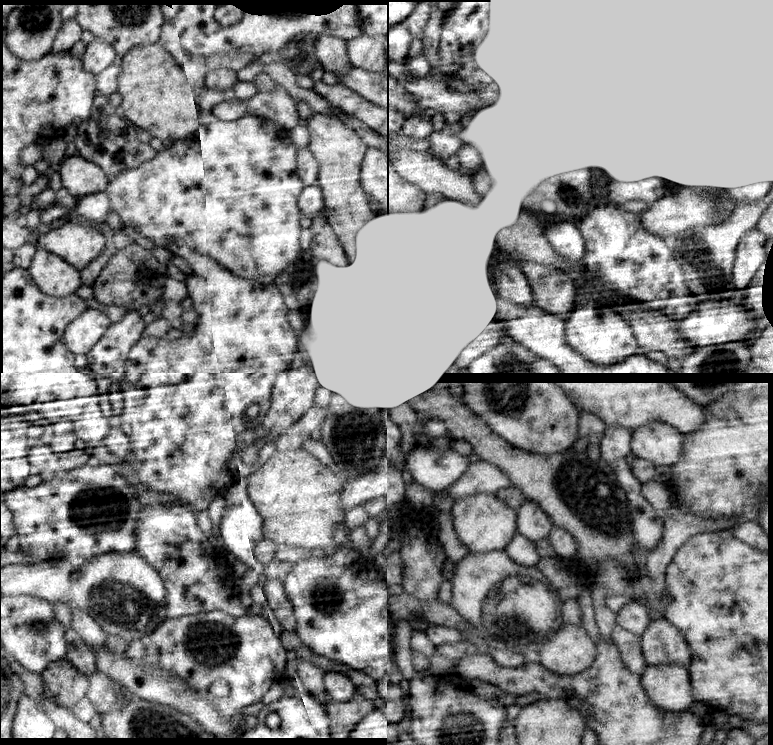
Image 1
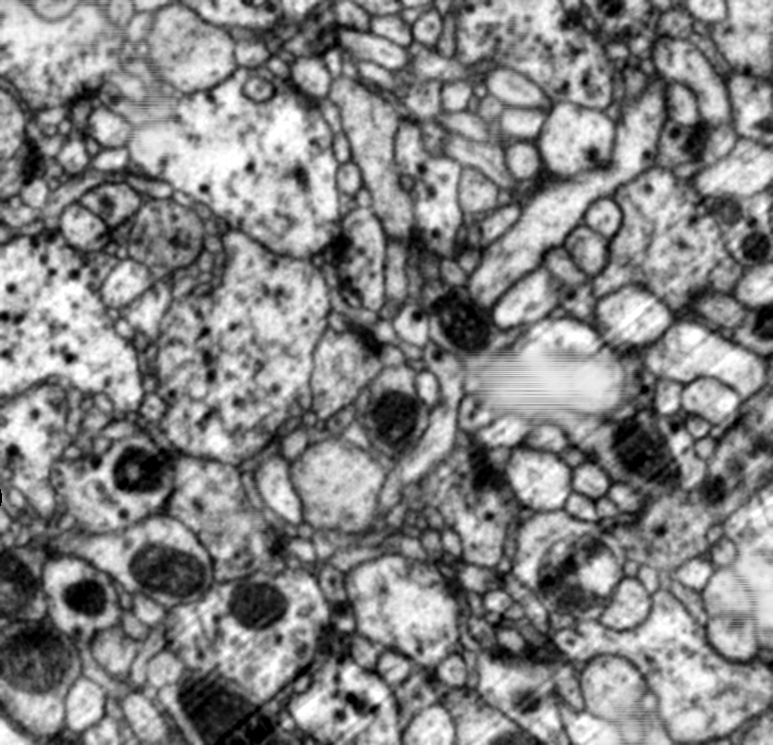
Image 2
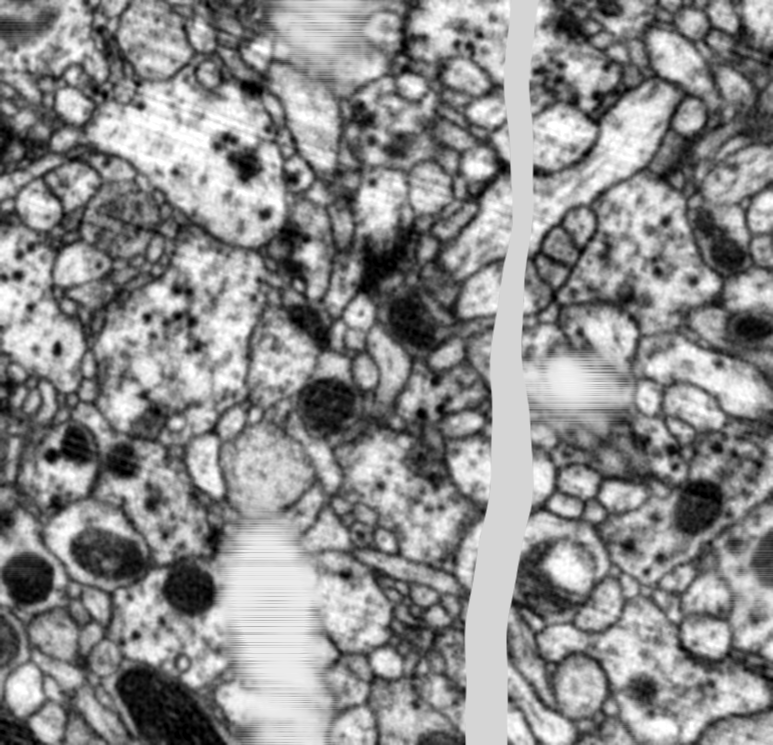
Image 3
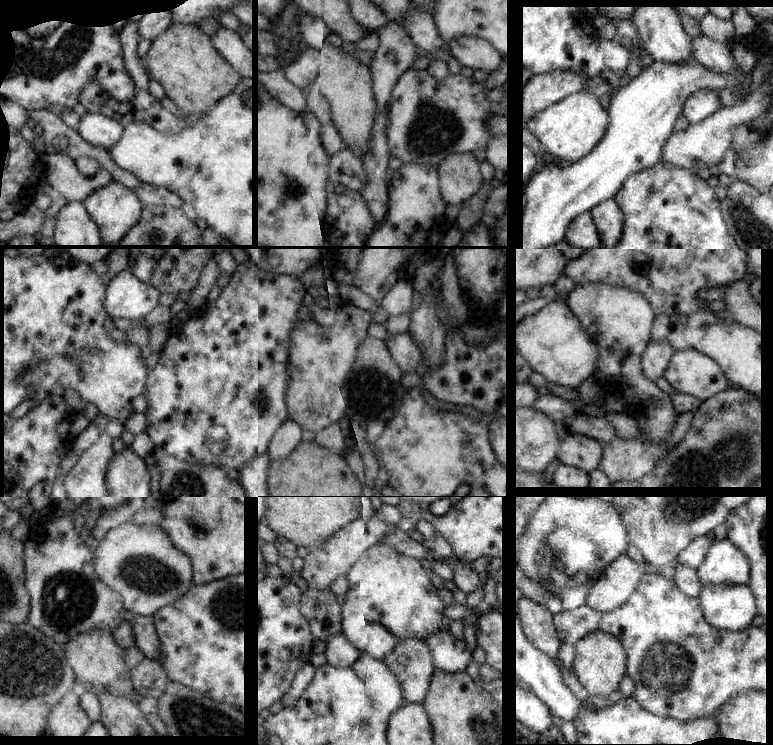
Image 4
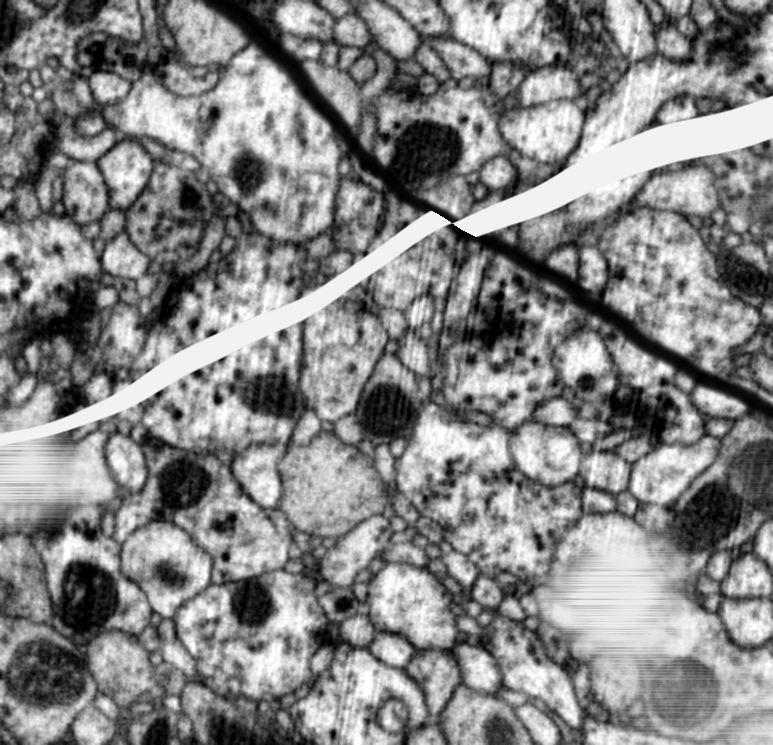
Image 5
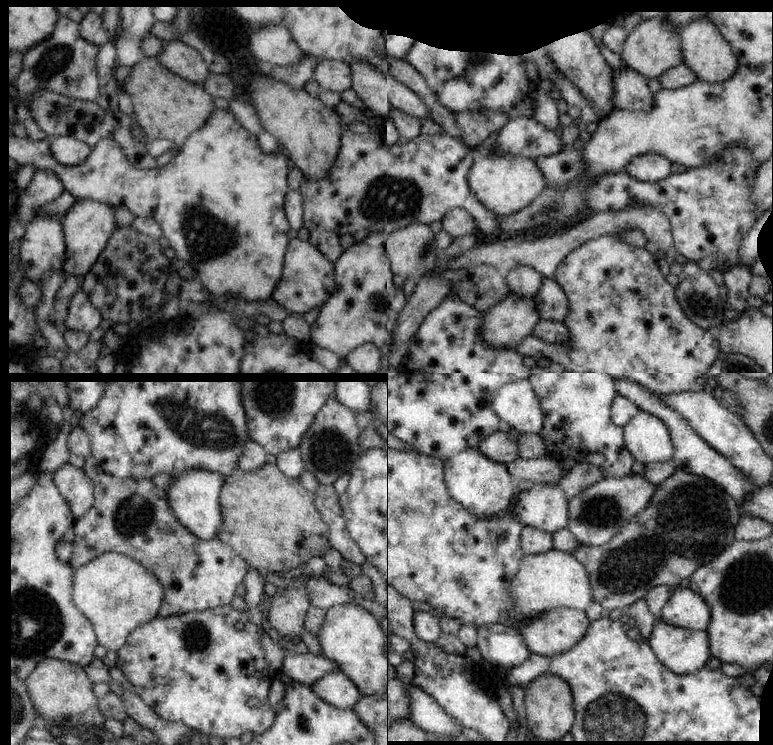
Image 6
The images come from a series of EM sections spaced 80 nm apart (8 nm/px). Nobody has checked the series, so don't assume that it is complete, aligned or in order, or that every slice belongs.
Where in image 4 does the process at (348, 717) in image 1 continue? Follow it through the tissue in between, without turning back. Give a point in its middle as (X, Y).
(412, 661)

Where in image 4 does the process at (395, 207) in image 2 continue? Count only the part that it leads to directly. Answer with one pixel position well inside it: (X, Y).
(346, 82)

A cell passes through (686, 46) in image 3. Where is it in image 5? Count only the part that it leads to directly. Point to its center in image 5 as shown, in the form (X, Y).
(632, 27)

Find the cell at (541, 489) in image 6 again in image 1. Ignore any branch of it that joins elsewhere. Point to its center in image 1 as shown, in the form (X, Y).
(533, 521)

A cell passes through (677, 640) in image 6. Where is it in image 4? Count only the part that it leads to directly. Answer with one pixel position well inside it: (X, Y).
(731, 607)

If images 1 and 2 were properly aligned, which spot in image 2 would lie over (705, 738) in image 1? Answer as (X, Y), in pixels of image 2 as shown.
(770, 691)

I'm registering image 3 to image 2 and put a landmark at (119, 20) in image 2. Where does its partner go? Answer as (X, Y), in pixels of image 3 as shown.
(89, 3)

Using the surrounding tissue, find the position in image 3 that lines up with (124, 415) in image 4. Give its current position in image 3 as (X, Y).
(65, 382)

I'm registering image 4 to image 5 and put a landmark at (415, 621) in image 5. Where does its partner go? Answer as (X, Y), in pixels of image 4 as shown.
(394, 606)

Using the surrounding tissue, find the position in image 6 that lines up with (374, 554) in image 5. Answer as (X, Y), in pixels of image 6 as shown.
(320, 594)

